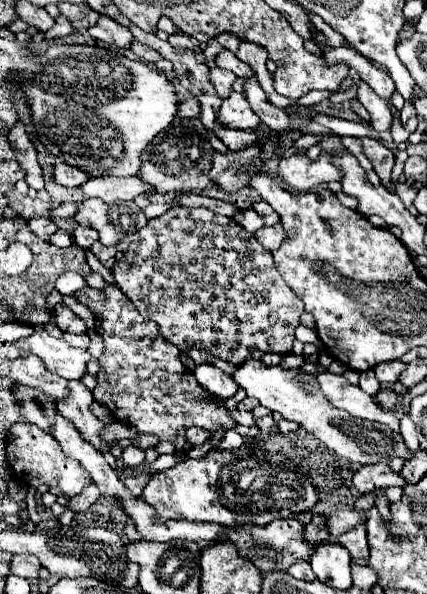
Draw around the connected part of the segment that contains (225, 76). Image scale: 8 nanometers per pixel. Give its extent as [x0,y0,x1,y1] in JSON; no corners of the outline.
[209,67,237,99]

